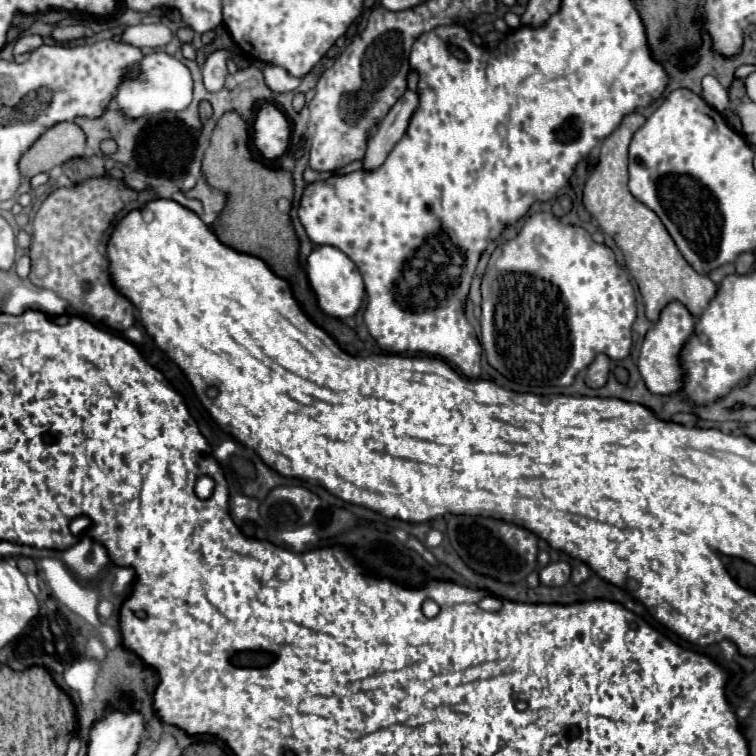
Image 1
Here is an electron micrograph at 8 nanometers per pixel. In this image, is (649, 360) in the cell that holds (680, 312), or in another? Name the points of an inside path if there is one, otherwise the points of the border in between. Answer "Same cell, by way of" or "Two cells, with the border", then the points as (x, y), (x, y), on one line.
Same cell, by way of (667, 315), (659, 337), (654, 355)

